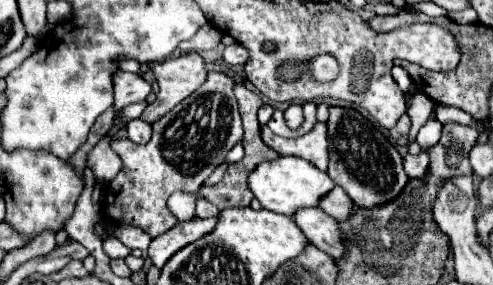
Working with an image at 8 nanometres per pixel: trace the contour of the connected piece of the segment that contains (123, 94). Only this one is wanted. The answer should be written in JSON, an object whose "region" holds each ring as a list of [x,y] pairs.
{"region":[[[118,70],[114,74],[114,108],[122,110],[124,106],[144,102],[148,94],[152,92],[150,84],[140,76],[132,72],[122,72]]]}

